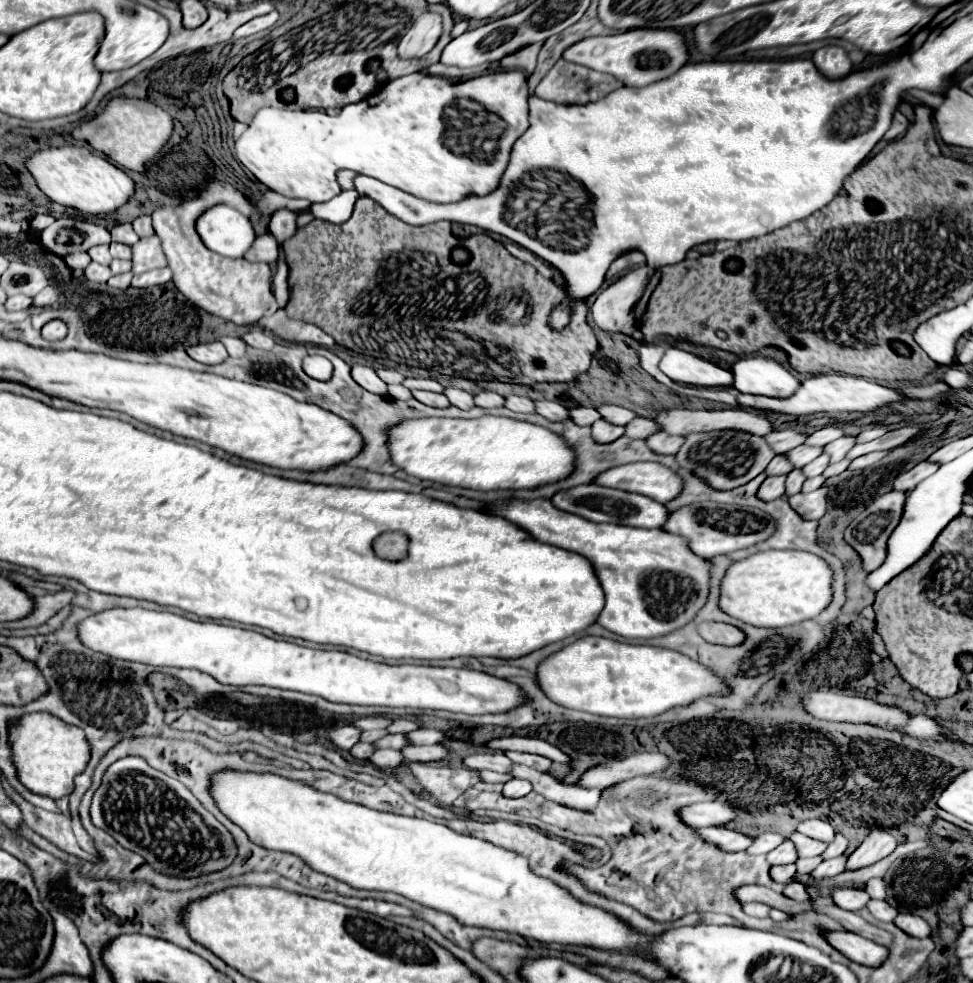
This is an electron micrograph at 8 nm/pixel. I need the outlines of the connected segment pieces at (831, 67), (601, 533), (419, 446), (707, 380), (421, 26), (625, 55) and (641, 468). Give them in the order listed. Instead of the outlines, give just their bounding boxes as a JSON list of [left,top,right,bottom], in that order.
[[812,45,852,79],[490,499,712,639],[390,415,576,491],[660,349,732,387],[400,12,441,57],[564,29,688,87],[594,463,684,503]]

